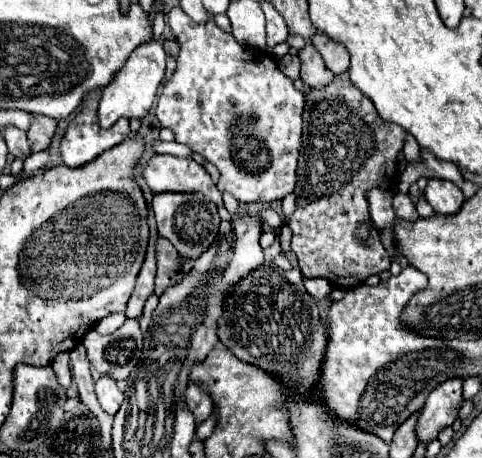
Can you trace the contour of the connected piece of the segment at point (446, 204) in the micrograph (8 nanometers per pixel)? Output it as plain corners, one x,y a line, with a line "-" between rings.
437,178
429,180
429,184
425,188
425,198
433,206
433,210
443,216
457,214
465,202
463,192
453,182
445,182
445,180
437,180

